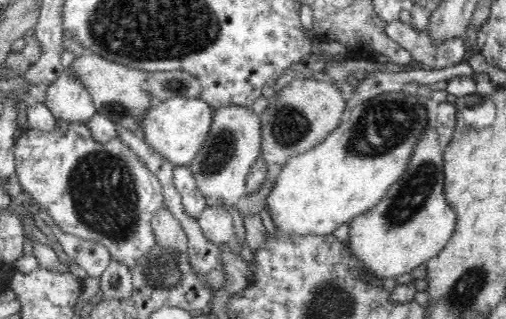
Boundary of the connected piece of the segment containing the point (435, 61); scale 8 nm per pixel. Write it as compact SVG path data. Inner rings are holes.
M400 20L387 23L384 33L411 53L413 64L424 70L440 70L458 65L469 58L469 45L456 38L434 46L427 30L418 32Z

